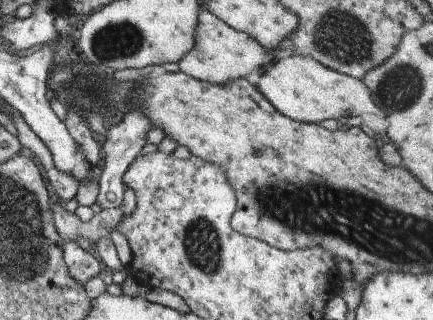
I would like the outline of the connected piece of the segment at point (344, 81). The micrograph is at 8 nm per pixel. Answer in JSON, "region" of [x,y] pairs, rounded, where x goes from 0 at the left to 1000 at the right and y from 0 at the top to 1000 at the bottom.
{"region":[[[711,175],[658,178],[580,244],[594,281],[642,344],[654,363],[693,384],[727,384],[755,369],[788,369],[831,356],[871,356],[885,350],[866,331],[852,278],[836,250],[781,228],[758,216],[739,194]]]}

